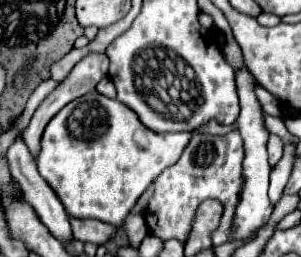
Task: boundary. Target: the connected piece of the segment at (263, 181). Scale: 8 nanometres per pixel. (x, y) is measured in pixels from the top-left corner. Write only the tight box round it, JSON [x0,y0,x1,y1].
[235,68,273,238]

